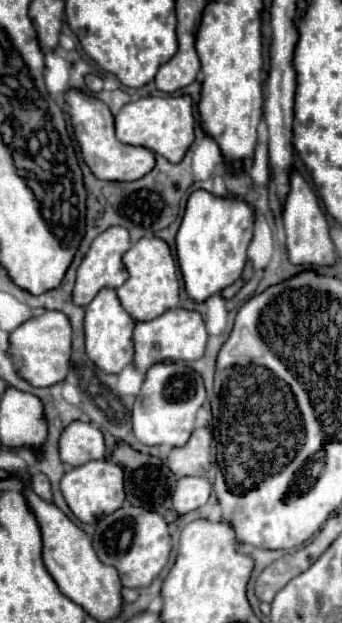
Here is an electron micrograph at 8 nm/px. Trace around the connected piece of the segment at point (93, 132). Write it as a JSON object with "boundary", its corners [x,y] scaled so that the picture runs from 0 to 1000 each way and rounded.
{"boundary":[[[199,144],[193,148],[193,164],[205,170],[205,193],[216,202],[216,215],[234,228],[246,260],[257,270],[287,283],[292,289],[409,289],[439,276],[456,263],[456,250],[433,238],[404,238],[404,234],[374,234],[351,228],[333,215],[333,186],[322,183],[316,170],[287,161],[281,154],[263,154],[234,144]]]}

